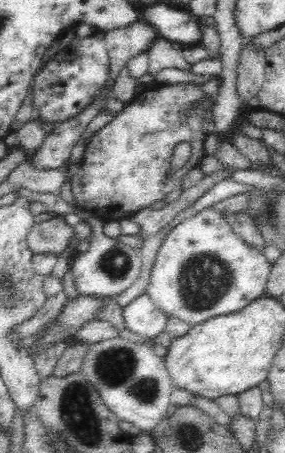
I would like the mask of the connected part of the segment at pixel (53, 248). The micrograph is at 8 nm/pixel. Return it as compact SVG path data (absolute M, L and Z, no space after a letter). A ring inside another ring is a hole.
M53 215L53 218L31 226L26 244L33 254L59 255L65 251L73 233L73 227L67 224L62 216Z

